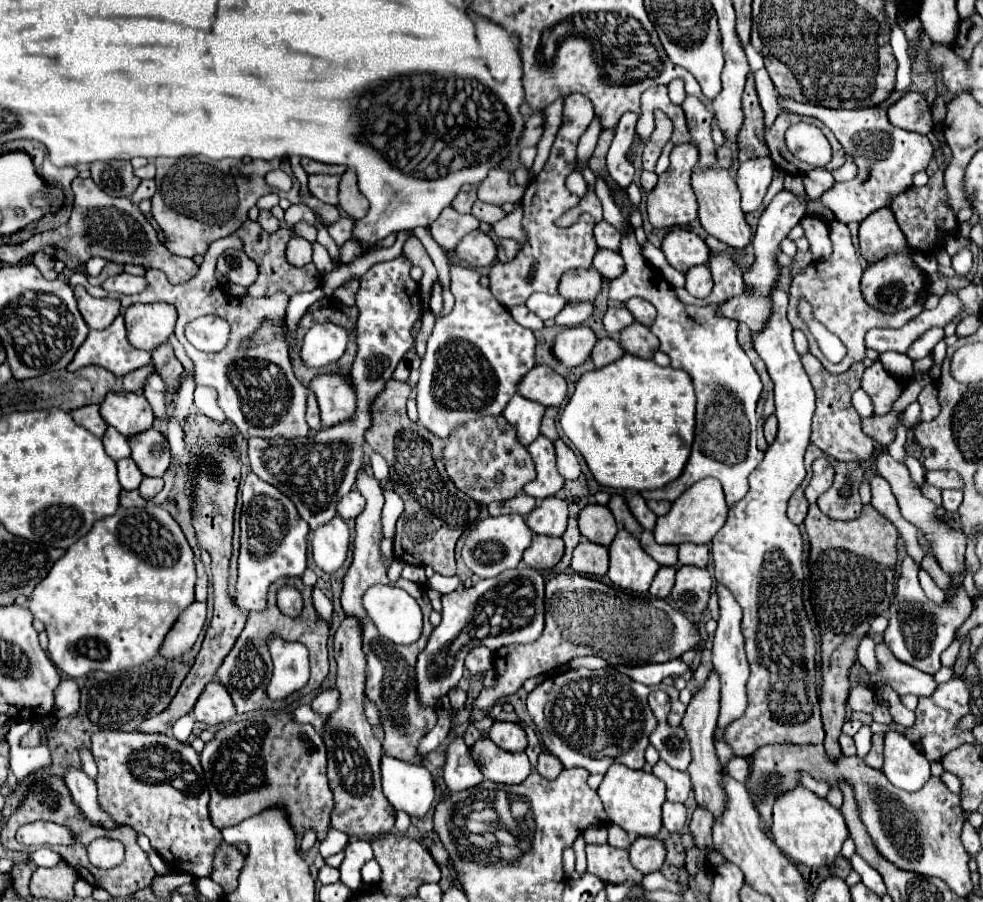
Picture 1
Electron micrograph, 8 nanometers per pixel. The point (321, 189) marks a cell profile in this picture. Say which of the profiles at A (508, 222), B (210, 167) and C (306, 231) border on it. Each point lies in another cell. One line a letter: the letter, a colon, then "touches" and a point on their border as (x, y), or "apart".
A: apart
B: touches (322, 200)
C: apart

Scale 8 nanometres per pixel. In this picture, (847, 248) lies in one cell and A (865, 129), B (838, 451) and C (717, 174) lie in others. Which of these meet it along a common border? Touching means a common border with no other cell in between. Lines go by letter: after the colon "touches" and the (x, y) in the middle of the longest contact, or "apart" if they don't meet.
A: touches (840, 221)
B: touches (826, 368)
C: apart

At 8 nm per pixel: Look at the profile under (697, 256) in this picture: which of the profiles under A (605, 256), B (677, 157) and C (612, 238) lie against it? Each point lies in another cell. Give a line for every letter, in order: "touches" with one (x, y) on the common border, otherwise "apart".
A: apart
B: touches (675, 226)
C: apart

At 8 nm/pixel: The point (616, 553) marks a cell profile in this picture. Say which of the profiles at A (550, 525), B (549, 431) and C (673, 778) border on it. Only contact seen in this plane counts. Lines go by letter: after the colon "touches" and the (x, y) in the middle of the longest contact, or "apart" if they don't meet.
A: apart
B: apart
C: apart

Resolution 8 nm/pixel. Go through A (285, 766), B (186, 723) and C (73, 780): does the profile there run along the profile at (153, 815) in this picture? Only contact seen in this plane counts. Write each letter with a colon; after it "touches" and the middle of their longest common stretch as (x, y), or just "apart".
A: touches (209, 793)
B: touches (176, 740)
C: touches (103, 807)

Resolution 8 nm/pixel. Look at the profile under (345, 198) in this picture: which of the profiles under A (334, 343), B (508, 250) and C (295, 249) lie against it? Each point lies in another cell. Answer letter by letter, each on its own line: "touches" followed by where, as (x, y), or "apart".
A: apart
B: apart
C: apart

